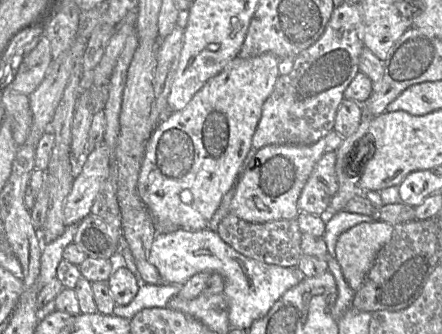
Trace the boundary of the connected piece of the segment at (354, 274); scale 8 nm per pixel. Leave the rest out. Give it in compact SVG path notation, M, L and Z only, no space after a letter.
M383 221L365 222L343 232L336 243L335 258L350 288L356 293L379 250L390 240L394 227Z

